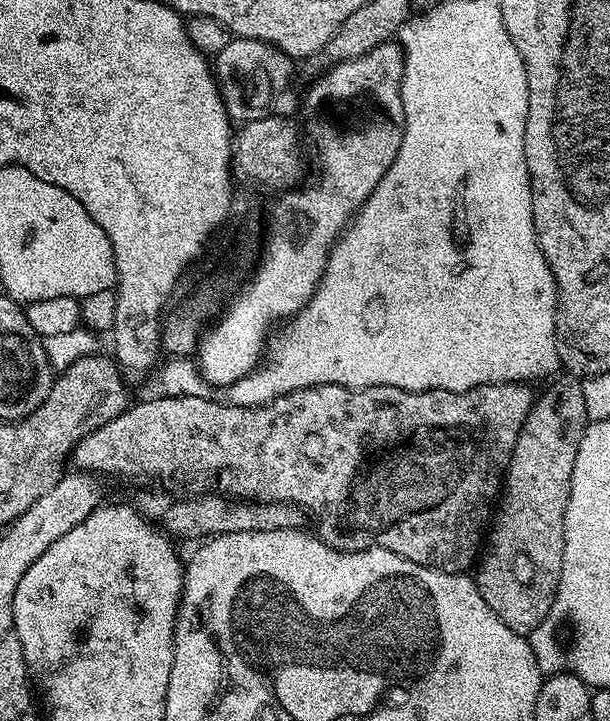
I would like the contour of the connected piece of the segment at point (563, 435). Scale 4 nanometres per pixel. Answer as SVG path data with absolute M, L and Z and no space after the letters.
M563 375L549 379L544 393L532 401L532 409L504 473L502 495L474 568L476 588L482 598L486 598L486 606L490 606L506 626L521 634L545 623L555 602L562 570L563 518L570 498L571 474L579 443L590 423L581 377Z

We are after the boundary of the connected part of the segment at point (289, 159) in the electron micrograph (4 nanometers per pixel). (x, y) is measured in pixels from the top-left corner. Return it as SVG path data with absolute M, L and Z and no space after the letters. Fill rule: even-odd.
M269 114L258 118L257 120L250 120L241 123L239 127L235 129L234 135L232 137L232 174L237 181L240 180L244 184L261 184L264 188L276 188L275 190L291 190L301 183L300 180L300 134L302 138L302 132L296 129L296 124L292 120L287 120L284 116L276 116L277 114Z

